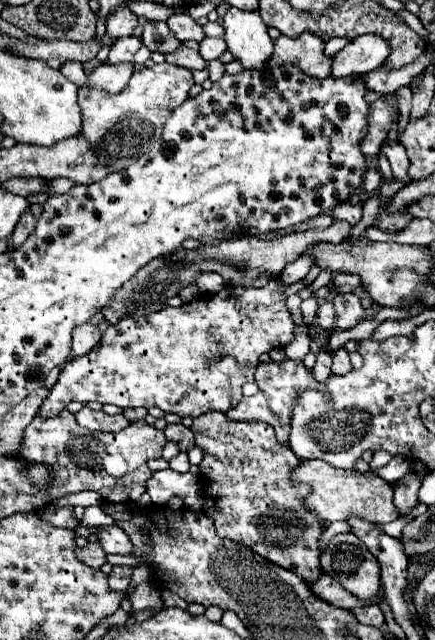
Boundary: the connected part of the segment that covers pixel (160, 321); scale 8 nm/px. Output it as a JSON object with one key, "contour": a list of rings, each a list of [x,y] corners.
{"contour":[[[278,276],[264,288],[242,288],[228,284],[214,296],[198,296],[178,308],[168,306],[150,316],[122,318],[102,332],[102,340],[94,350],[90,350],[90,354],[78,356],[62,368],[60,378],[42,402],[38,416],[58,416],[58,412],[66,410],[70,402],[86,404],[90,400],[100,404],[116,404],[120,408],[158,406],[160,410],[178,414],[180,418],[196,418],[206,412],[228,412],[242,400],[242,384],[254,382],[258,356],[274,348],[284,348],[294,340],[296,324],[286,308],[286,288],[288,284],[284,284]]]}

